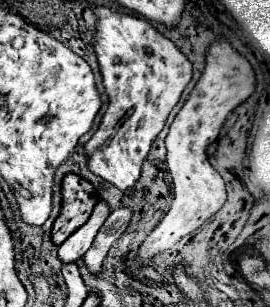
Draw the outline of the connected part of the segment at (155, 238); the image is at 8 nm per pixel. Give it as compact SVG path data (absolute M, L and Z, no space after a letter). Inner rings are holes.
M216 40L206 56L206 68L196 88L176 114L170 132L166 136L166 164L172 176L172 204L166 216L146 236L136 252L136 262L146 266L156 254L172 248L178 240L198 230L210 216L214 216L226 202L226 186L222 176L210 166L206 148L220 134L220 128L228 114L254 92L254 70L244 56L240 56L226 40Z

